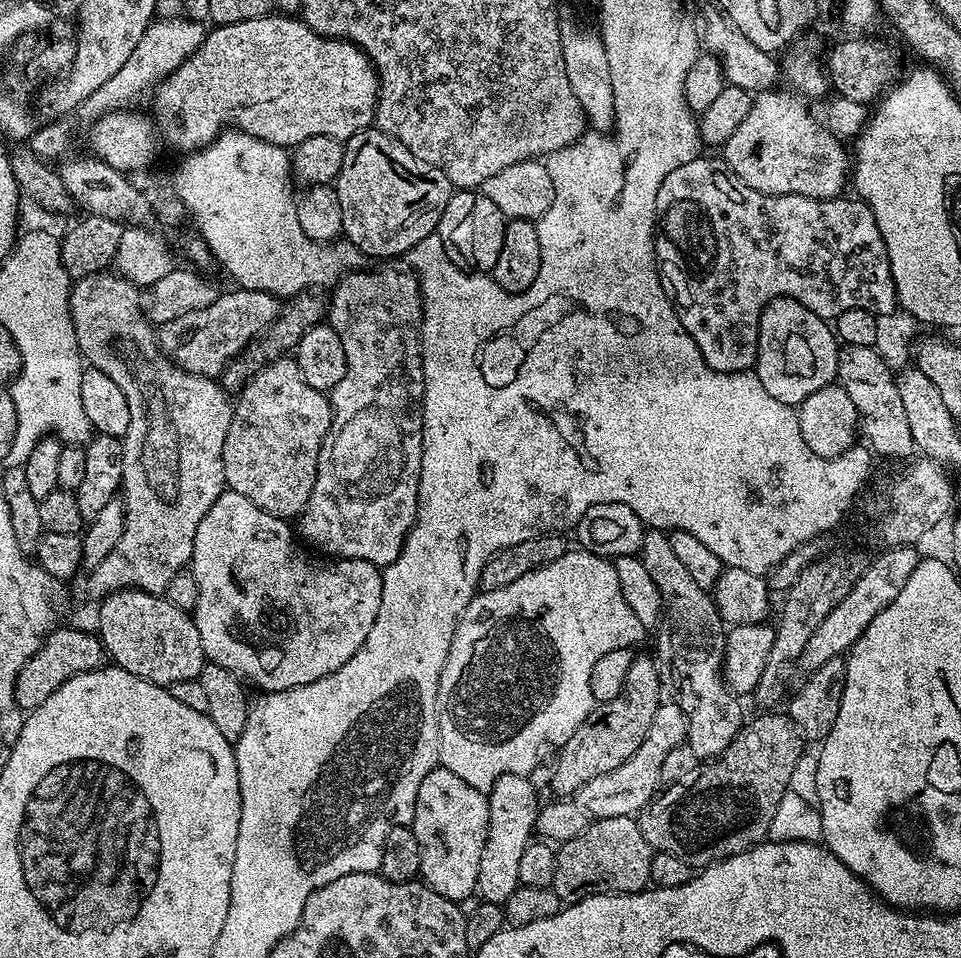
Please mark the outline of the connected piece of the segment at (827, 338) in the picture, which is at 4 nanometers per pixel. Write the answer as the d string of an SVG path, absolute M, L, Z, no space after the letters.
M789 296L774 298L764 307L764 312L760 315L760 333L754 371L762 382L762 386L766 386L768 393L773 398L778 398L778 402L799 406L804 399L810 397L810 394L814 394L816 390L826 387L837 379L836 371L839 361L840 348L829 321L806 310L806 306L802 306L796 300L791 300Z

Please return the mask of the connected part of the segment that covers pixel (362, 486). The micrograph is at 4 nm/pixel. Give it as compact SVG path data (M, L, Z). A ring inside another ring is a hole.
M384 268L381 272L377 270L349 272L341 277L338 283L331 289L332 304L327 309L326 316L330 321L332 329L338 334L338 338L342 338L342 350L346 350L346 374L342 374L342 382L338 382L338 386L334 386L330 393L330 403L332 406L332 425L328 428L326 438L320 447L318 454L318 474L314 482L314 490L310 490L310 498L306 502L304 511L298 517L300 523L300 532L313 544L316 548L321 548L323 555L328 558L339 558L341 560L361 560L362 562L370 562L377 568L383 570L387 568L390 562L394 562L394 558L398 558L398 554L402 550L402 546L408 537L408 531L412 528L412 523L416 521L416 511L418 510L418 494L420 493L420 471L422 470L422 414L420 413L420 403L424 401L424 372L422 371L422 358L420 357L420 319L422 318L422 306L420 305L420 282L416 279L411 271L403 270L399 272L396 268Z

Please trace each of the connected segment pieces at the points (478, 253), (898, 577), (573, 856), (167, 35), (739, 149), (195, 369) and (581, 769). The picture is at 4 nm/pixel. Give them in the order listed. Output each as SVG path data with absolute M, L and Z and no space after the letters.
M480 190L453 191L450 202L446 202L446 210L440 219L438 235L442 238L442 246L454 262L454 266L465 272L477 274L491 273L494 262L498 262L498 254L502 251L502 234L506 217L490 198L486 198Z
M888 546L883 550L885 552L881 556L873 555L869 559L866 570L860 575L858 582L854 582L850 594L846 594L846 598L842 598L842 602L838 602L838 606L834 606L834 610L826 614L822 626L814 630L814 638L806 642L806 650L800 655L799 667L811 670L843 657L852 645L858 642L866 626L870 626L870 622L874 622L874 618L878 618L878 614L882 614L882 610L886 610L886 606L894 602L894 598L898 598L902 586L906 586L910 574L914 574L922 556L921 553L916 553L917 549L912 546Z
M631 816L618 818L593 819L582 834L567 840L556 848L556 865L551 888L562 902L584 900L588 896L601 894L619 894L621 892L643 892L650 884L650 862L654 850L640 829L639 819Z
M164 16L155 19L143 32L141 41L126 58L125 65L114 74L113 78L104 82L98 90L94 90L89 98L84 99L70 115L49 121L42 128L37 127L28 139L28 147L39 157L49 162L54 158L61 159L72 146L72 132L82 126L91 127L108 111L119 111L129 107L130 102L138 99L144 92L149 93L156 84L164 80L172 71L201 45L206 35L206 28L194 21L184 20L182 16Z
M765 90L755 93L750 114L738 122L738 130L730 134L722 146L722 159L754 190L767 196L805 196L815 200L834 200L850 180L850 152L843 148L841 137L828 131L819 119L808 113L804 100L796 92L772 92Z
M237 287L234 292L217 295L216 301L202 310L190 310L190 314L182 314L182 318L174 318L174 322L159 325L158 343L160 351L172 363L182 370L199 376L219 377L224 369L247 349L248 345L259 341L264 333L272 327L273 322L280 316L281 301L270 293Z
M637 655L630 664L628 680L618 698L610 698L610 702L605 704L596 704L586 722L582 722L582 726L570 734L567 742L559 745L560 757L552 768L552 788L557 797L575 797L578 789L586 786L590 778L618 770L618 766L622 766L622 762L626 762L626 758L630 758L630 754L642 746L646 734L650 734L650 722L654 722L654 714L662 702L662 672L657 661L649 656Z

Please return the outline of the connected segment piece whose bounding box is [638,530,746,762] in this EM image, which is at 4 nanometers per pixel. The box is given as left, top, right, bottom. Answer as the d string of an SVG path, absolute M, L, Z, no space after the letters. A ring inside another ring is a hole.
M664 530L645 531L642 538L638 557L643 566L646 566L646 573L650 574L654 583L658 586L663 600L663 620L660 624L656 636L656 652L659 663L666 669L666 680L672 683L672 688L676 691L674 703L686 714L688 723L687 744L694 754L702 762L715 760L734 742L734 738L746 723L744 708L740 705L741 697L728 687L728 683L722 675L724 670L724 641L726 639L726 625L721 620L716 602L712 599L709 589L698 586L694 578L686 570L686 566L681 559L674 554L674 549L670 546L670 535Z

